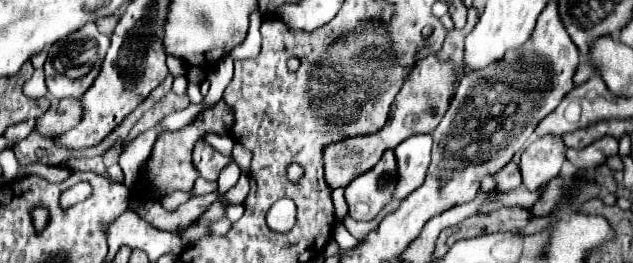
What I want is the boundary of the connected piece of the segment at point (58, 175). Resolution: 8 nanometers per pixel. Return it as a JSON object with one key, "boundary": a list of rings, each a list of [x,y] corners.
{"boundary":[[[31,163],[31,165],[25,165],[19,173],[19,177],[23,175],[41,175],[53,183],[59,183],[59,181],[65,181],[69,175],[71,175],[73,169],[65,167],[65,165],[39,165],[39,163]]]}

